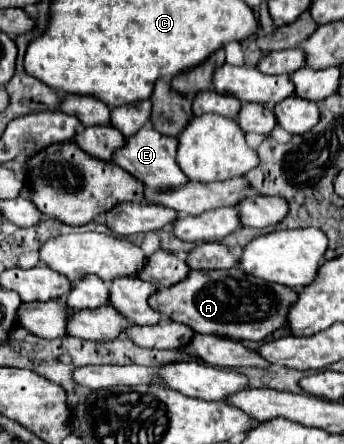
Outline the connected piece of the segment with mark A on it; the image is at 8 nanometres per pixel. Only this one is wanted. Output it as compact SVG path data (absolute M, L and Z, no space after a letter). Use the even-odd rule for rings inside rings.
M242 268L192 270L184 282L168 288L158 288L158 292L150 298L150 306L162 316L190 326L198 334L260 342L286 326L290 306L296 298L296 290L258 280L256 276L246 276Z

